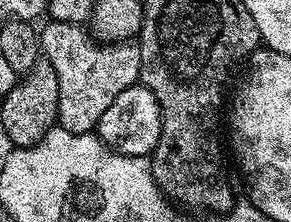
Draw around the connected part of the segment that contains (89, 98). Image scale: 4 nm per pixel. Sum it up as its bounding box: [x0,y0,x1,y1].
[40,20,140,133]

